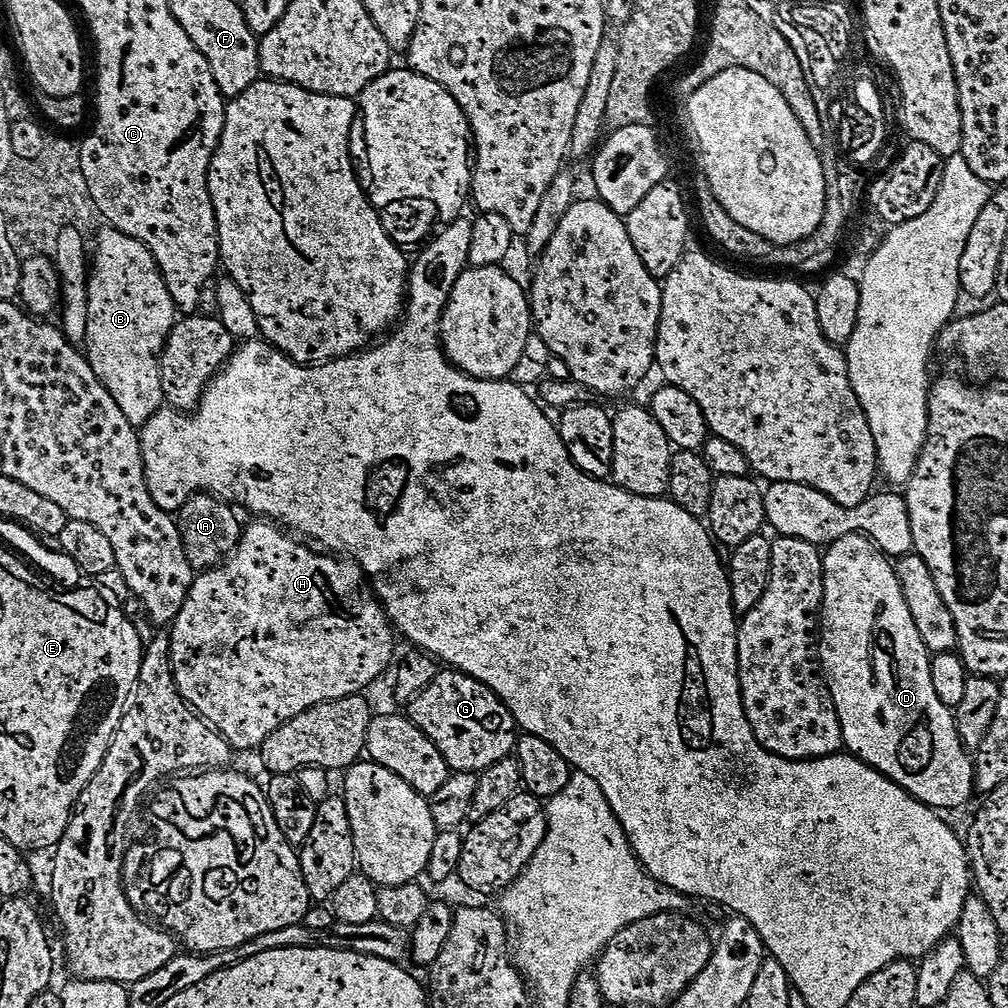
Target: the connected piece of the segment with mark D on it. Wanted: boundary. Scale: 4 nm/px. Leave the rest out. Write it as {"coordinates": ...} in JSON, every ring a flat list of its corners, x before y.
{"coordinates":[[861,534,840,538,833,544,827,545,823,558,824,602,818,617,818,663,824,679,828,681,828,689,838,714,838,722,842,726,843,747,851,755,857,756,862,763,878,769,883,776,889,776,895,784,902,786,914,799,921,800,923,804,928,804,937,810,962,807,971,796,974,796,976,782,974,760,969,749,965,748,964,743,960,741,953,709,944,705,942,698,938,698,938,693,934,691,934,682,930,678,932,656,918,634,918,626,914,626,914,618,910,618,910,606,906,606,906,598,898,582,895,563,885,556,871,540]]}

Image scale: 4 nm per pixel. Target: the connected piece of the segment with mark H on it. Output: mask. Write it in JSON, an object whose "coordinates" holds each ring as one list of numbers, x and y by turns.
{"coordinates":[[260,518,252,523,256,524,250,525,249,528,247,525,241,531,236,551,228,557,225,563,221,564,219,568,209,568,207,572,199,573,193,579,190,594,186,598,182,610,170,625,172,673,176,679,176,689,179,690,180,697,188,703,188,707,196,715,203,716,237,753,248,752,251,748,252,751,259,749,271,732,278,730,286,722,298,718,298,714,309,712,314,706,325,704,327,700,361,695,368,690,364,688,370,687,387,668,389,671,394,660,392,651,396,648,397,640,392,623,388,621,384,607,380,605,380,599,376,597,368,577,364,575,359,564,348,558,337,558,335,555,325,554,323,551,301,542,295,535,281,530,275,523,269,522,267,519]]}

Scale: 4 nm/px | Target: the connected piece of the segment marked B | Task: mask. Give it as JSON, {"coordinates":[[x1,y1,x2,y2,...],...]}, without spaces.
{"coordinates":[[104,226,95,244,87,290,84,353,131,425,141,428,165,403,160,355,178,318,156,259,144,243]]}

